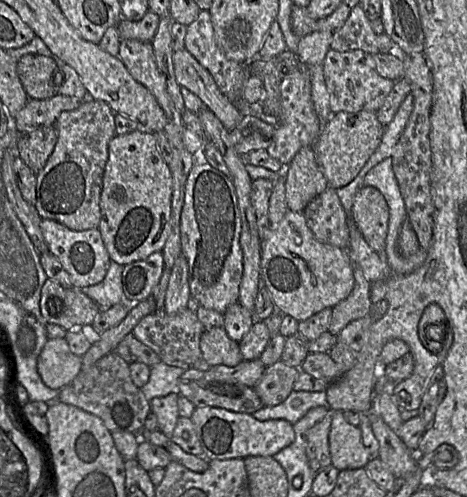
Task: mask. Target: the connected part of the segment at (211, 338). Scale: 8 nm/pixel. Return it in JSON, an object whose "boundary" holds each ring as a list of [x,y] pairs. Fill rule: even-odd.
{"boundary":[[[224,327],[206,330],[200,338],[204,366],[225,365],[234,367],[243,361],[239,342],[232,340]]]}

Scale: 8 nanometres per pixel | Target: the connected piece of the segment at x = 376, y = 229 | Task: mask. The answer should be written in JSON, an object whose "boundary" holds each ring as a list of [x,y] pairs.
{"boundary":[[[375,187],[361,188],[352,204],[352,218],[370,248],[384,257],[389,222],[389,207]]]}

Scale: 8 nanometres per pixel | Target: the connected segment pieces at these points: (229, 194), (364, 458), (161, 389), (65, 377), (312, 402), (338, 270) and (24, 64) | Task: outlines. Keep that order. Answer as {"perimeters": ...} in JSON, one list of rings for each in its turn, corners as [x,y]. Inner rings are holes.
{"perimeters":[[[[203,149],[197,150],[194,156],[197,164],[192,167],[185,184],[180,216],[181,254],[188,264],[194,305],[224,314],[230,305],[238,302],[243,276],[240,210],[231,177],[206,163]]],[[[331,411],[329,432],[331,465],[339,471],[364,468],[370,459],[359,426],[349,424],[341,411]]],[[[159,362],[150,366],[148,382],[140,389],[149,401],[154,397],[178,393],[178,381],[184,369]]],[[[65,338],[48,339],[37,358],[37,371],[46,386],[60,390],[79,374],[80,356],[71,352]]],[[[292,391],[283,403],[277,406],[263,406],[251,415],[259,421],[284,419],[294,425],[310,409],[318,406],[328,407],[326,391]]],[[[287,211],[276,225],[269,225],[262,237],[260,259],[261,282],[273,299],[276,310],[302,322],[325,308],[333,308],[345,300],[353,290],[353,261],[348,249],[319,242],[306,224],[302,212]]],[[[25,54],[17,60],[17,74],[29,99],[49,99],[57,94],[53,73],[59,61],[54,56]]]]}

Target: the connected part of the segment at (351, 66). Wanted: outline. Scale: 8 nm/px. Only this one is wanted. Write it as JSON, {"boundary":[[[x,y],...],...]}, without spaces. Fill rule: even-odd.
{"boundary":[[[330,49],[327,52],[322,65],[332,114],[361,111],[376,113],[394,87],[395,81],[380,76],[374,68],[367,65],[367,55],[362,50],[338,52]]]}

